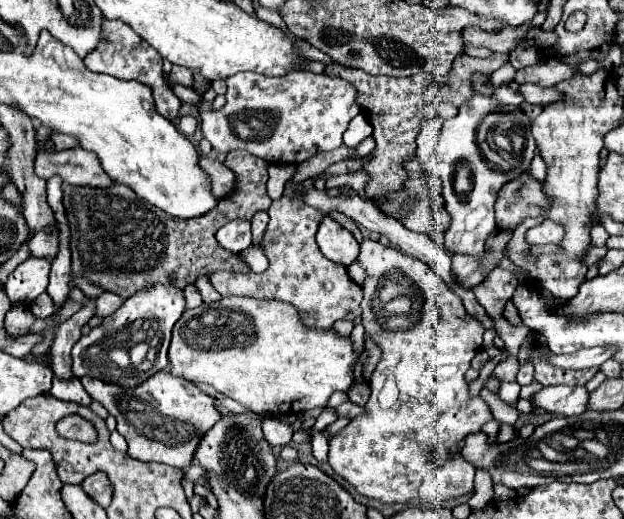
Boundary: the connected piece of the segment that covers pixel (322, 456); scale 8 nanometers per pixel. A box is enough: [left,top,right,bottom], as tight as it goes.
[313,431,327,463]

